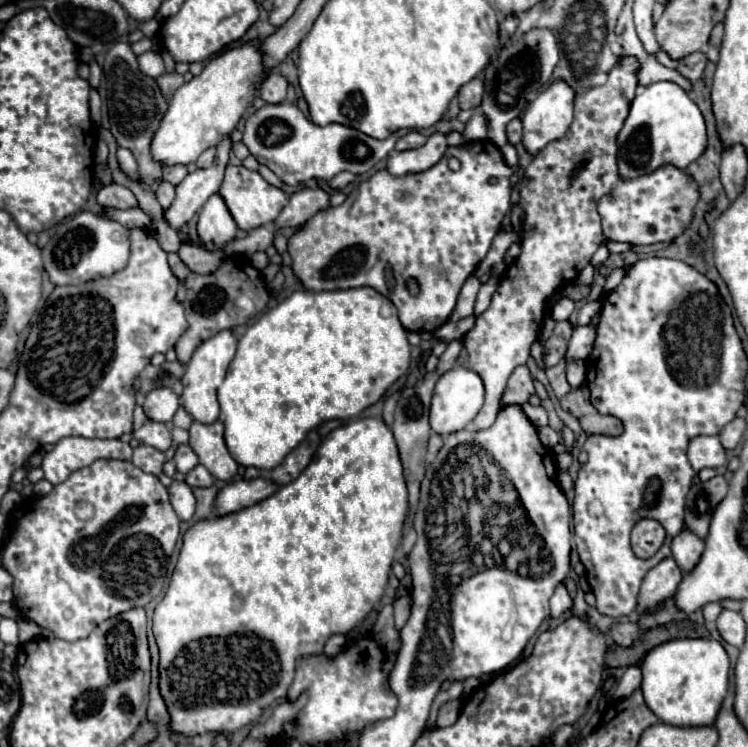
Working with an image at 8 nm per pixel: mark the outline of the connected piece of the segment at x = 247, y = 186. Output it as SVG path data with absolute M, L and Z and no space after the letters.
M229 165L225 171L225 181L219 189L219 195L227 201L227 207L231 209L231 215L235 217L235 223L239 229L243 231L251 231L255 227L261 225L269 225L277 219L277 215L281 213L281 209L287 205L289 197L283 189L269 185L257 171L249 171L243 165L233 167Z

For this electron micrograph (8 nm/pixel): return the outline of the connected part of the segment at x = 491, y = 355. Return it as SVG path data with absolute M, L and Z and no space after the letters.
M619 57L603 85L591 87L575 97L571 129L559 141L551 141L551 145L541 149L525 169L519 191L519 205L525 211L521 253L515 265L507 269L489 309L477 317L475 327L463 337L469 365L485 383L485 403L473 419L475 429L489 429L497 413L505 407L501 397L507 379L519 363L527 363L529 347L537 339L543 323L547 299L557 287L573 281L605 241L597 201L621 179L617 169L617 135L635 99L637 75L639 61L635 57Z

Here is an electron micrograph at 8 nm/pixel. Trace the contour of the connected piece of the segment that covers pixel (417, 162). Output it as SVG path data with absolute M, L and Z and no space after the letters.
M435 133L427 139L423 147L409 151L391 151L387 157L387 171L395 177L403 177L407 173L421 173L435 165L447 149L447 139L443 133Z

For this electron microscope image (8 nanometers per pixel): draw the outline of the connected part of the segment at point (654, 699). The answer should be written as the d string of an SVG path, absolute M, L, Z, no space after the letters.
M673 639L657 645L641 663L647 707L667 725L713 725L729 689L729 655L715 639Z

